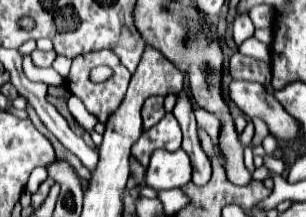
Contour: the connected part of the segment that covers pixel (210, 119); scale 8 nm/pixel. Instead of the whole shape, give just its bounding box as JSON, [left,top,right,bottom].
[195,108,219,140]

